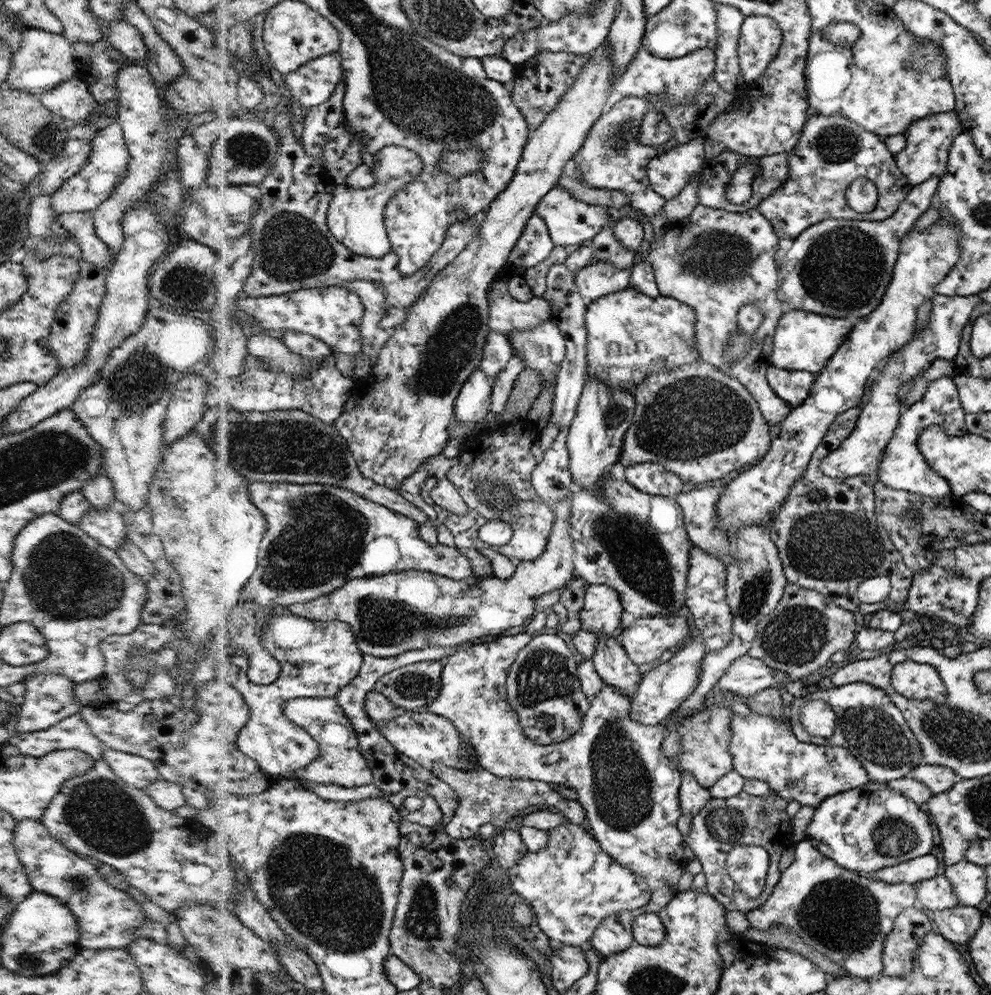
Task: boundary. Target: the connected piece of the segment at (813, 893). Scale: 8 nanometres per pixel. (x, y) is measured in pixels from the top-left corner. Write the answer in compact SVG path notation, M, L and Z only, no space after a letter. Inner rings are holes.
M801 841L792 846L795 858L792 864L781 872L780 880L768 900L756 911L746 913L750 925L758 930L770 930L774 926L786 926L796 936L826 954L854 977L877 978L884 970L884 940L892 932L896 918L906 909L917 906L915 885L908 883L887 883L859 876L857 871L841 867L834 859L822 855L810 841Z

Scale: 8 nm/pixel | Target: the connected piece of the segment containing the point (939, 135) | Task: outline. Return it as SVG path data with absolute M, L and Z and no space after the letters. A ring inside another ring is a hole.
M954 111L934 114L913 122L906 133L906 148L896 155L897 166L909 178L910 184L917 185L932 177L944 177L949 170L949 152L953 141L964 132L964 126Z

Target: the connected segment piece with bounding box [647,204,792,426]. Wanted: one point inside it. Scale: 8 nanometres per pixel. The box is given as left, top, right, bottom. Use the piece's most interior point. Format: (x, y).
(716, 261)

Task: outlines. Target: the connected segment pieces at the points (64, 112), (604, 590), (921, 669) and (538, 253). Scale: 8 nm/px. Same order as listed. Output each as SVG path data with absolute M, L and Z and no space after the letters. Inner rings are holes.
M77 75L41 95L40 100L50 112L62 116L73 126L86 122L94 114L97 104L86 82Z
M591 584L584 596L584 606L579 612L581 628L592 635L614 634L627 623L621 594L614 587Z
M912 661L902 662L893 670L892 683L898 693L909 699L932 699L936 704L944 703L945 686L933 666Z
M534 213L521 233L522 236L509 254L508 264L513 268L520 266L529 269L545 262L546 256L554 248L546 220Z

